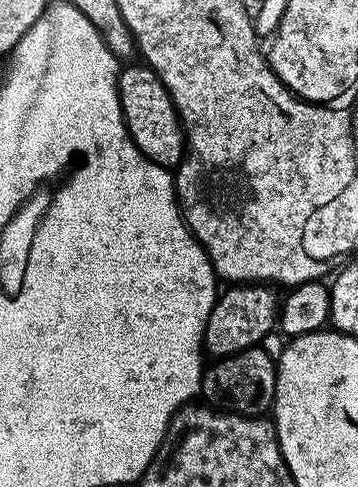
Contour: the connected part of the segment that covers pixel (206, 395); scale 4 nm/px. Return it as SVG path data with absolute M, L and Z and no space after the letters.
M258 346L217 359L203 369L202 396L209 405L225 412L263 417L276 403L276 361Z

